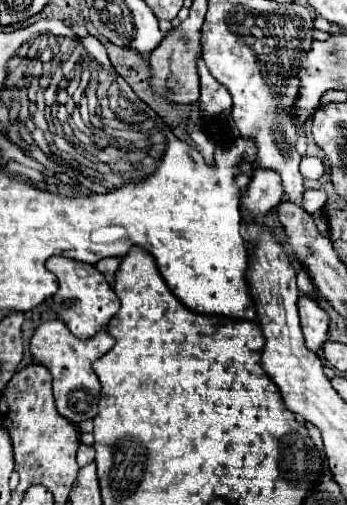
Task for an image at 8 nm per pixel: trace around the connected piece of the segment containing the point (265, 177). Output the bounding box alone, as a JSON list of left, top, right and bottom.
[241,168,283,216]

